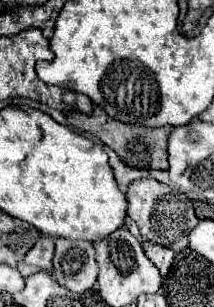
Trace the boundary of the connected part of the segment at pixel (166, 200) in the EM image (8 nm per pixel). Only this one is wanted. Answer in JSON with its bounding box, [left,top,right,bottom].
[127,178,197,252]

